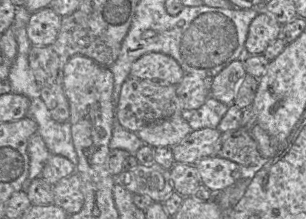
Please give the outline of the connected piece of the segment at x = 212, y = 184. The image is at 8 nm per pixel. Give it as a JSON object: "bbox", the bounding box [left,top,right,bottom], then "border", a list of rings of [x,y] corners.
{"bbox":[195,156,250,193],"border":[[[218,156],[203,158],[195,164],[195,167],[202,184],[213,193],[247,179],[247,174],[250,174],[239,164]]]}

